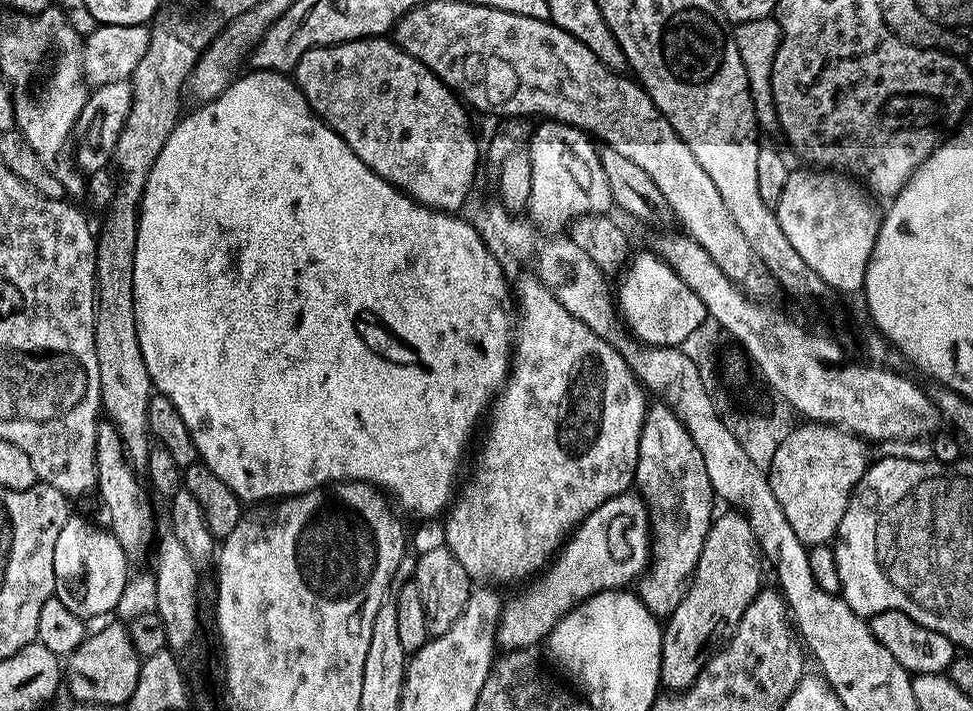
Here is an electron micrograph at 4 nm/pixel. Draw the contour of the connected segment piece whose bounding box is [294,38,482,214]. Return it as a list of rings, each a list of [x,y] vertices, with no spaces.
[[[388,38],[351,40],[345,44],[331,44],[330,46],[306,50],[306,54],[302,54],[302,58],[296,63],[294,79],[300,91],[307,98],[308,105],[312,107],[313,112],[342,137],[346,146],[350,146],[350,150],[354,150],[354,154],[358,154],[358,158],[362,158],[362,162],[366,162],[366,166],[370,166],[370,170],[374,170],[374,174],[378,174],[386,182],[390,182],[395,188],[399,188],[405,196],[409,196],[419,204],[425,204],[428,208],[449,214],[456,214],[461,211],[460,207],[467,202],[468,195],[472,192],[472,183],[476,180],[476,167],[480,164],[480,156],[482,160],[482,148],[481,145],[480,148],[476,145],[476,140],[472,137],[472,128],[468,125],[469,109],[465,107],[460,97],[448,85],[443,84],[425,64],[403,52]]]

